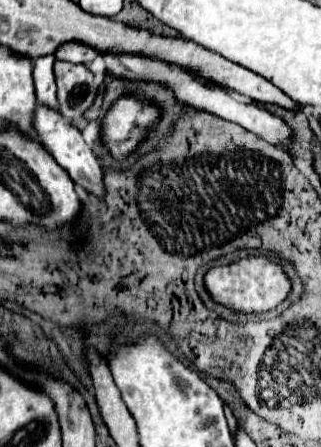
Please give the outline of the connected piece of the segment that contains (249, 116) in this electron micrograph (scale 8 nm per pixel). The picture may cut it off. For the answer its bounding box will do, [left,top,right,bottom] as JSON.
[154,61,288,147]

